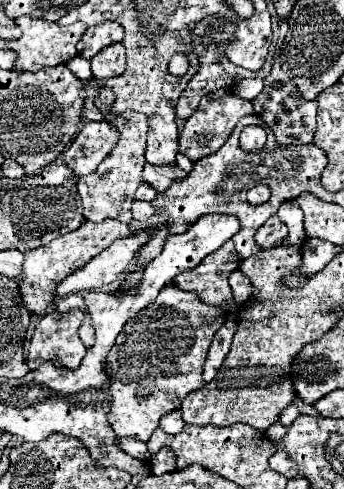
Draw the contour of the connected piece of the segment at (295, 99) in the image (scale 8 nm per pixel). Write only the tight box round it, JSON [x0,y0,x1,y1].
[252,63,316,145]

